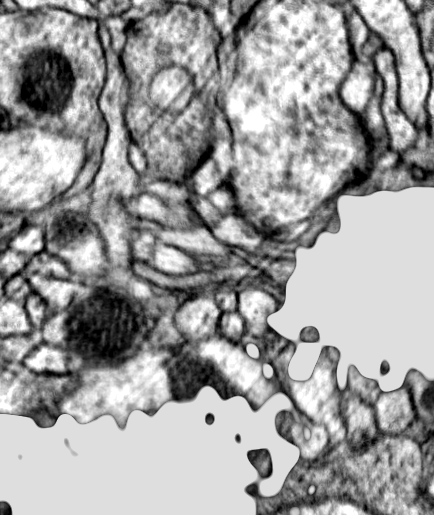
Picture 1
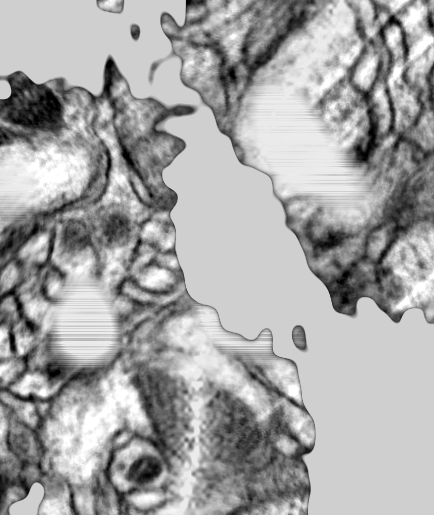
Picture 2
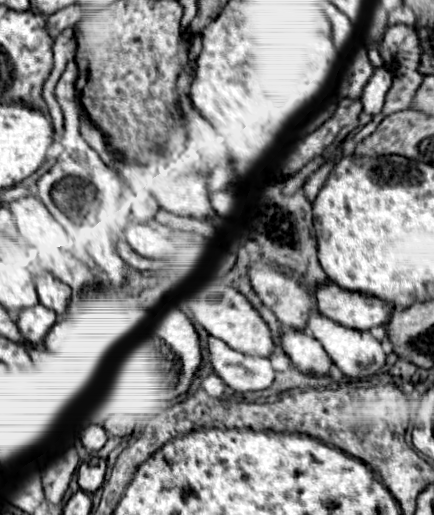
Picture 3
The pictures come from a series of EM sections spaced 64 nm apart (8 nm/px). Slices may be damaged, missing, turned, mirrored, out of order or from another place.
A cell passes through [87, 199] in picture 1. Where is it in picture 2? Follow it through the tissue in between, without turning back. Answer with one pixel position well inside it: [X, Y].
[81, 215]

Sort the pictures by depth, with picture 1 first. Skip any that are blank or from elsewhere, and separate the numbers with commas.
1, 2, 3

